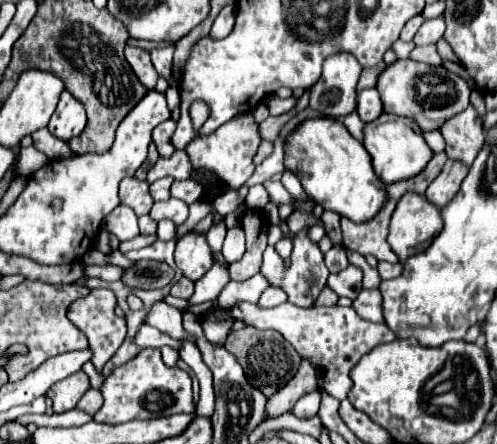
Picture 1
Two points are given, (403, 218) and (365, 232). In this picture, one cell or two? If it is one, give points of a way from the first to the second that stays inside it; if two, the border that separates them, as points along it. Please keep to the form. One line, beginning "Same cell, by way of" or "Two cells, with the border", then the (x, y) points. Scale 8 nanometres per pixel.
Two cells, with the border (397, 202), (396, 210), (389, 224), (387, 240), (392, 251), (398, 256), (399, 262)

